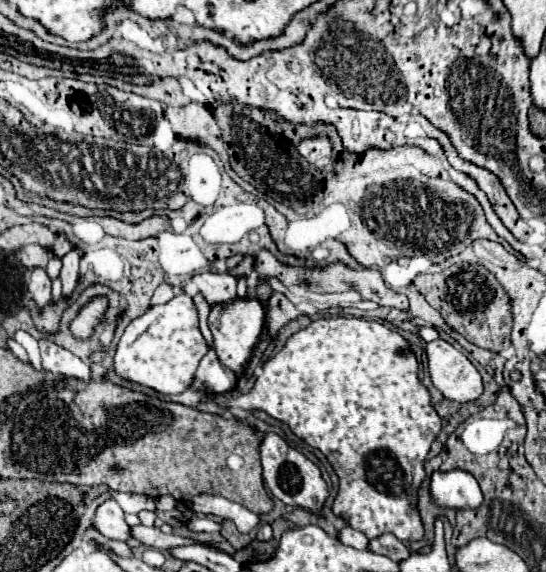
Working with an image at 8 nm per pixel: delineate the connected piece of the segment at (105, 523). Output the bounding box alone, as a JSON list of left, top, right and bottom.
[94,498,130,542]

